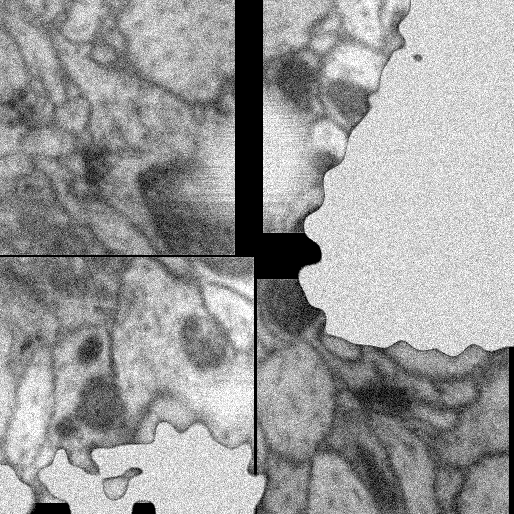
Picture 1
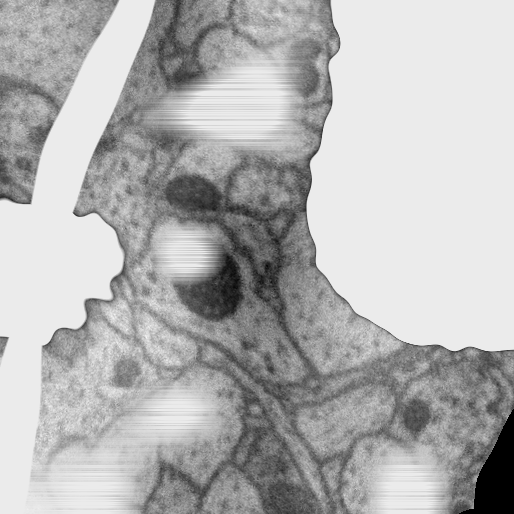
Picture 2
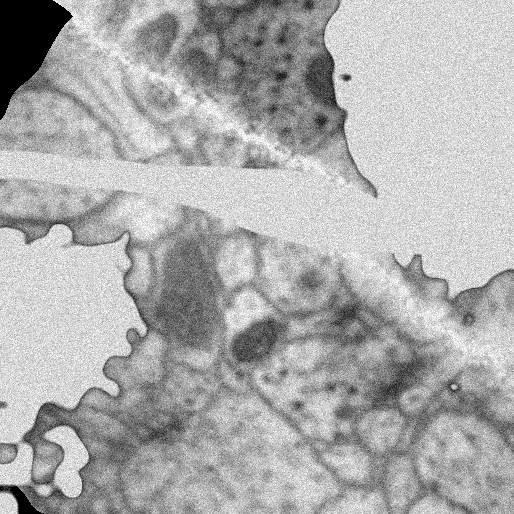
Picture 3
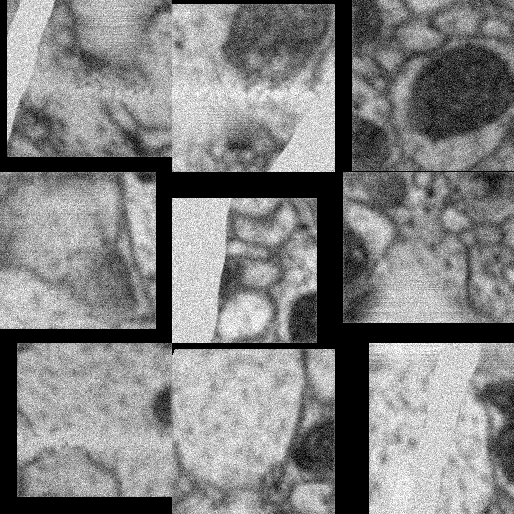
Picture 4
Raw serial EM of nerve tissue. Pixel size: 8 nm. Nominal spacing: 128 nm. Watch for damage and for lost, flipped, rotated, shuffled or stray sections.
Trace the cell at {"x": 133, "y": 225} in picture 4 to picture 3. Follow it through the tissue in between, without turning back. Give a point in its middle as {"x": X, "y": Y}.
{"x": 37, "y": 142}

